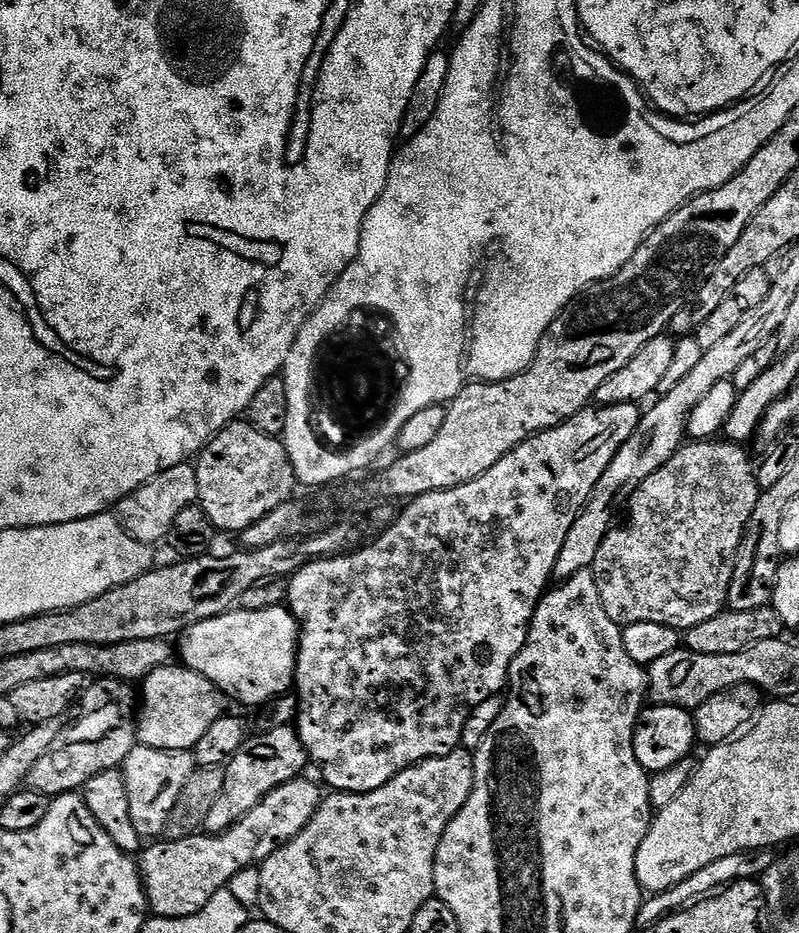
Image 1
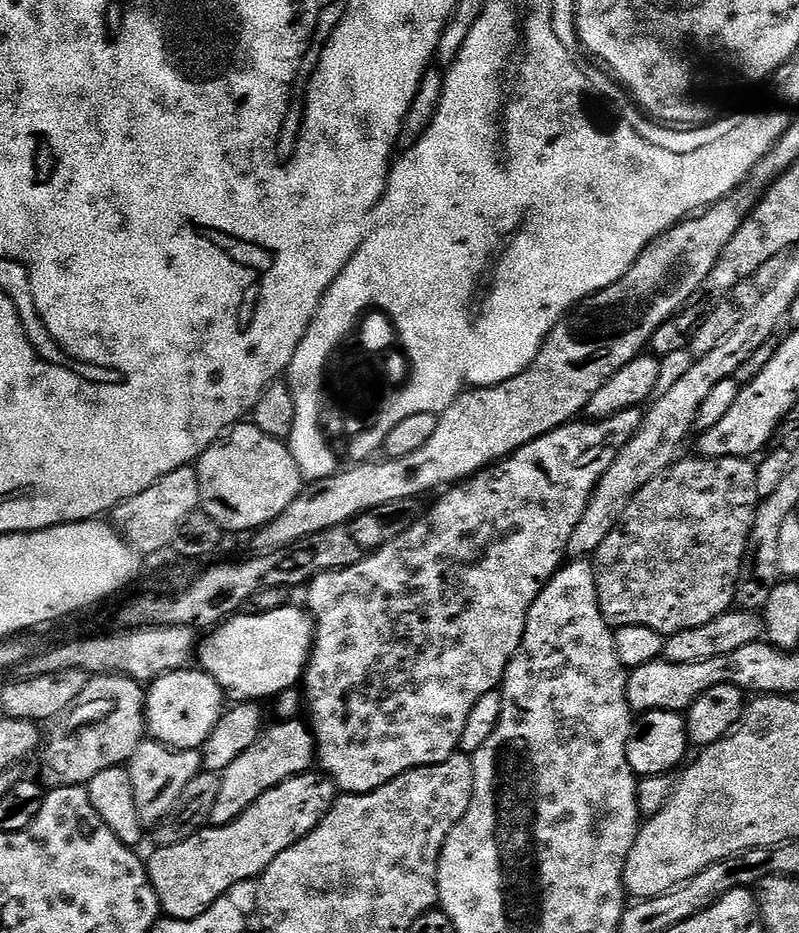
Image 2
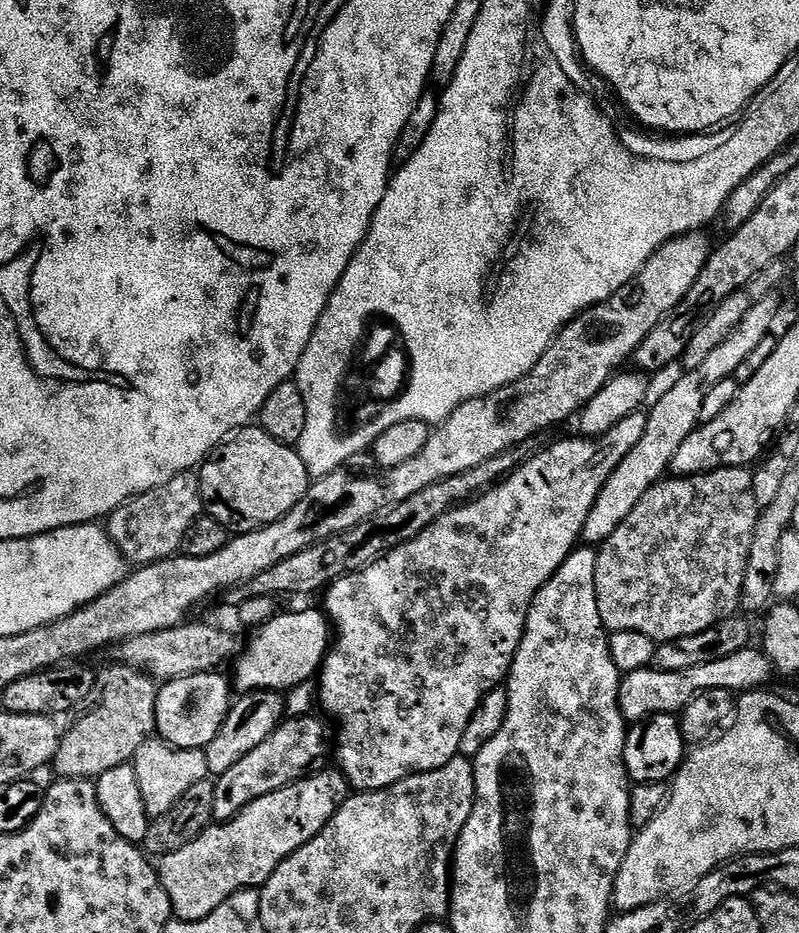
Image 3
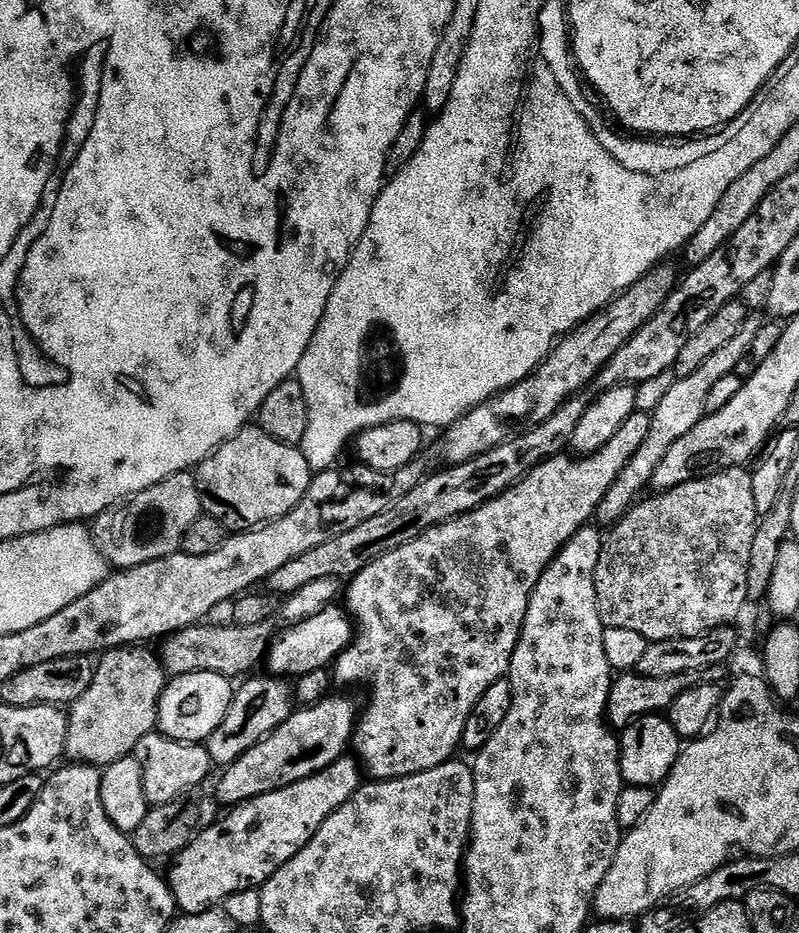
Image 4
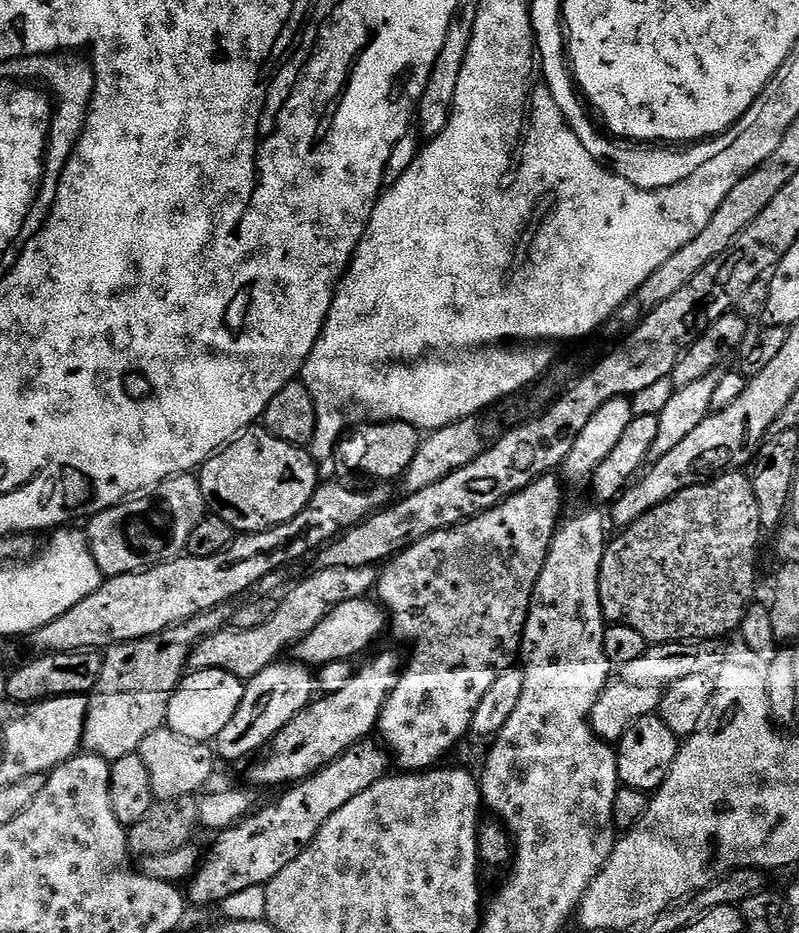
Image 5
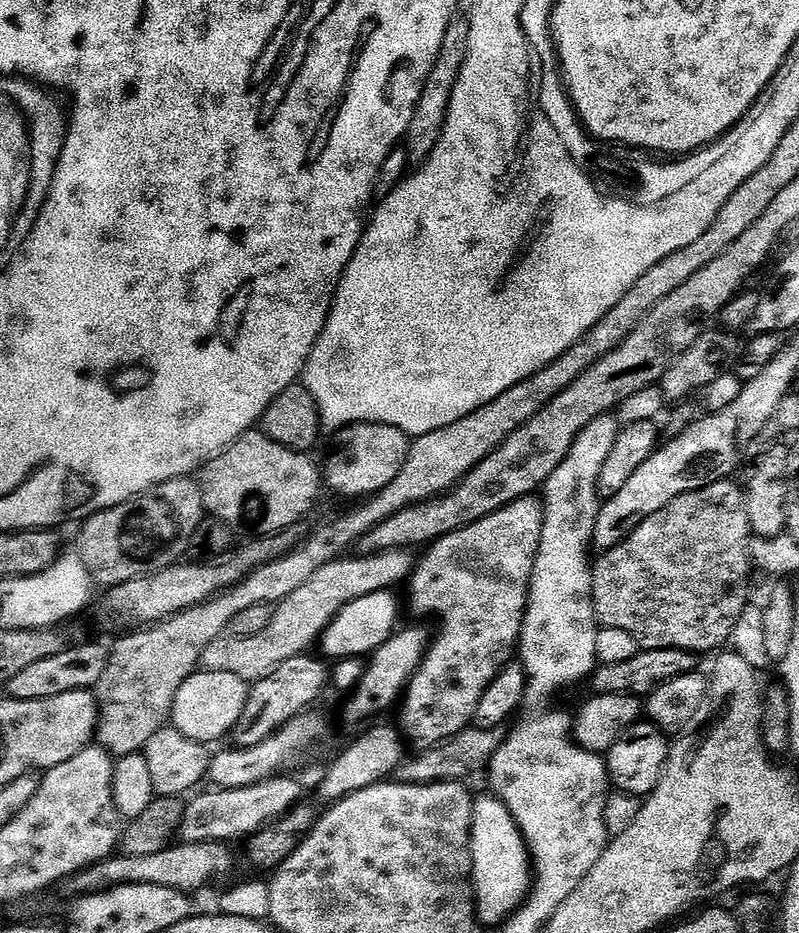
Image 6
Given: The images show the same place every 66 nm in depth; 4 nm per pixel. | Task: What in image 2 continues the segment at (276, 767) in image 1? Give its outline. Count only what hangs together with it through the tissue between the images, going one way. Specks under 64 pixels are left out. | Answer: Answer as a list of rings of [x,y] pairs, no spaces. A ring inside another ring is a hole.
[[[300,718],[281,720],[274,724],[273,728],[272,725],[265,727],[254,746],[238,754],[238,758],[234,758],[234,762],[230,762],[230,766],[219,773],[218,799],[214,801],[214,810],[210,810],[211,827],[217,828],[234,822],[234,818],[258,802],[266,790],[278,787],[291,776],[301,776],[313,767],[316,760],[316,738],[312,735],[311,727]]]

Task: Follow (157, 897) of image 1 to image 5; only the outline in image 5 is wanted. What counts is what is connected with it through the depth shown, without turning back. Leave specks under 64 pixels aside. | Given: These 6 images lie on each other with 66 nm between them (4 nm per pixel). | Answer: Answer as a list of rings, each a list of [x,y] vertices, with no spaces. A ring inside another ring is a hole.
[[[371,739],[361,740],[350,750],[346,750],[334,762],[318,770],[308,780],[291,785],[281,791],[273,804],[257,807],[251,816],[237,822],[234,826],[215,833],[212,849],[203,853],[186,884],[186,896],[196,904],[219,906],[224,899],[242,890],[260,885],[266,886],[298,854],[310,846],[310,842],[322,830],[326,818],[334,810],[342,810],[350,798],[358,798],[362,790],[370,790],[374,782],[384,779],[390,772],[390,756],[383,747],[372,745]]]

